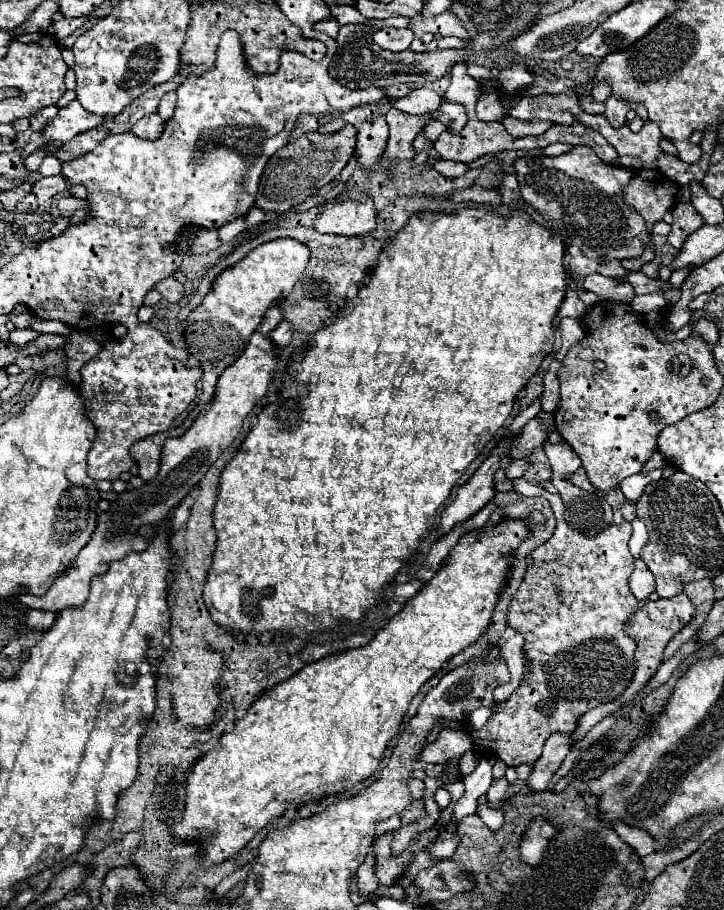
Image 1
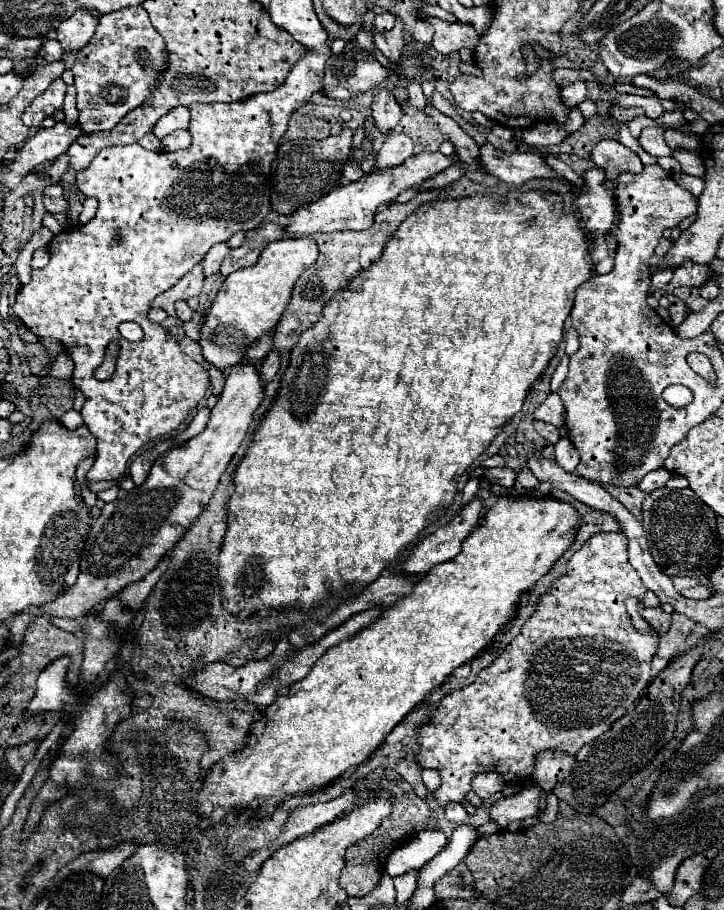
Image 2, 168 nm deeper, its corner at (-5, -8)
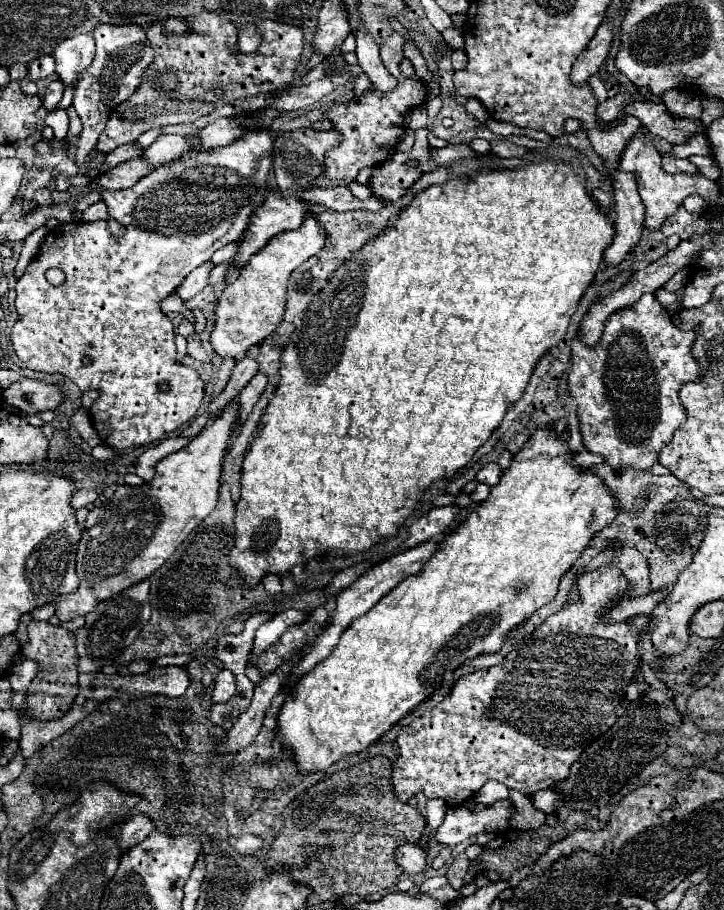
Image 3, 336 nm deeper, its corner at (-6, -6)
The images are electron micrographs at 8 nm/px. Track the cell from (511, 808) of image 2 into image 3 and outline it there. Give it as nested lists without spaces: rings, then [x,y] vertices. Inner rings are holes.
[[[497,801],[493,807],[487,807],[479,813],[471,813],[467,807],[459,805],[459,807],[449,807],[447,815],[443,819],[443,823],[439,825],[437,833],[435,833],[435,841],[441,845],[457,845],[461,841],[465,841],[471,835],[477,833],[487,833],[487,831],[503,831],[509,827],[509,819],[515,811],[509,807],[509,801]]]

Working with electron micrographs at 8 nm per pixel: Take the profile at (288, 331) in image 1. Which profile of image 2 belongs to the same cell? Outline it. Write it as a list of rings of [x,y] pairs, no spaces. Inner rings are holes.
[[[272,349],[272,351],[266,355],[266,359],[260,363],[260,377],[264,379],[264,383],[272,381],[274,375],[278,373],[278,369],[280,369],[280,351]]]

